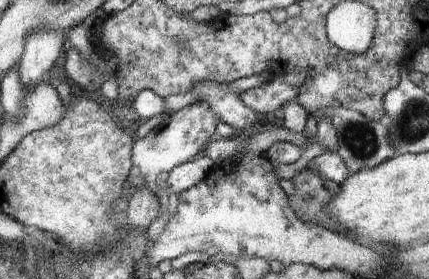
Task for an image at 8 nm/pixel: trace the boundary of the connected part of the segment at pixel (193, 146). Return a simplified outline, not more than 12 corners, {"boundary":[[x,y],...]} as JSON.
{"boundary":[[200,103],[134,142],[130,190],[158,196],[167,175],[204,153],[214,113]]}

